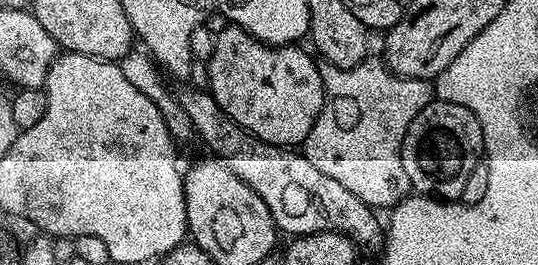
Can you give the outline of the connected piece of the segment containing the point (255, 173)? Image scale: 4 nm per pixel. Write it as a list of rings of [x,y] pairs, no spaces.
[[[187,89],[179,92],[178,99],[181,108],[190,118],[195,137],[197,139],[200,137],[216,153],[213,155],[219,161],[224,162],[226,168],[230,168],[230,172],[234,172],[234,176],[238,176],[238,180],[242,180],[254,193],[262,196],[266,208],[270,208],[270,216],[283,233],[285,230],[288,236],[299,236],[302,234],[317,234],[318,232],[332,232],[334,234],[345,234],[360,248],[364,248],[364,246],[379,247],[381,245],[382,222],[376,219],[377,211],[373,207],[367,206],[358,196],[354,196],[354,192],[350,192],[350,188],[345,188],[343,184],[338,184],[338,180],[326,176],[326,172],[314,168],[314,164],[310,164],[310,160],[306,160],[306,156],[302,152],[264,142],[258,136],[251,134],[246,128],[239,126],[221,108],[218,100],[214,100],[214,96],[207,89]]]

